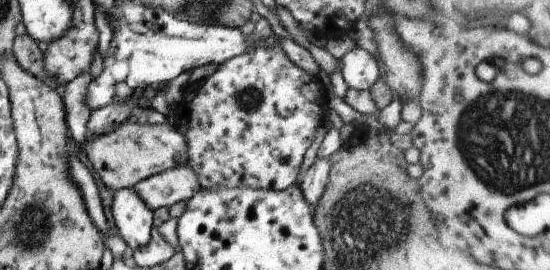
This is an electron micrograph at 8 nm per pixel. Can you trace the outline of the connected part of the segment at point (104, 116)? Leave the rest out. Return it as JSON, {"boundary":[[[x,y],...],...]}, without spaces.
{"boundary":[[[130,99],[130,101],[124,101],[124,103],[110,103],[94,110],[89,115],[88,123],[86,123],[87,133],[92,135],[100,135],[100,133],[108,133],[108,131],[114,129],[117,125],[120,125],[122,121],[140,110],[137,107],[136,99]]]}

